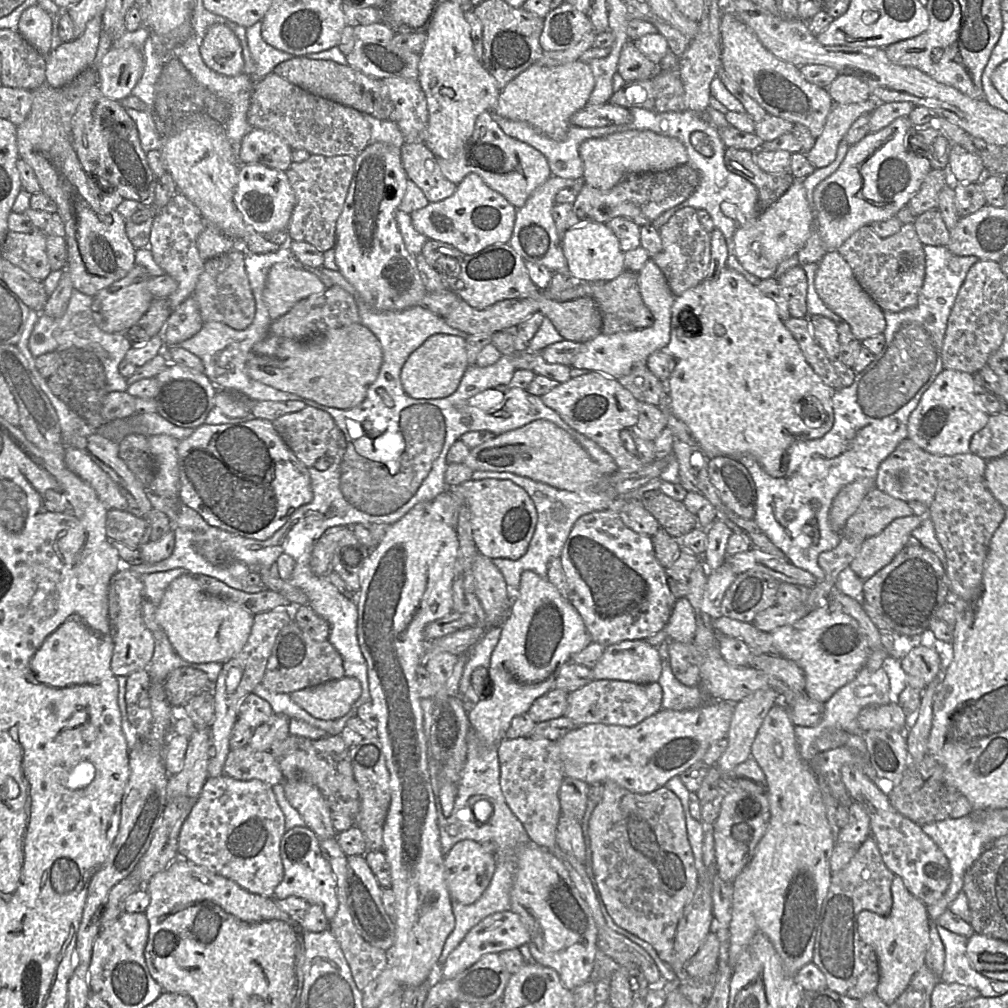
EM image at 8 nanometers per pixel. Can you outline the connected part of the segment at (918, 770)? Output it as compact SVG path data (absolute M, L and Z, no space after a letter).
M929 754L921 762L909 765L900 783L889 792L888 798L899 813L920 826L961 818L974 810L964 795L946 785L942 765Z

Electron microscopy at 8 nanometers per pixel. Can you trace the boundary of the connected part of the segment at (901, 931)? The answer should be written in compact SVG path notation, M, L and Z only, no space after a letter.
M895 876L891 884L893 905L887 916L863 910L857 916L857 929L861 940L875 951L879 964L879 982L875 993L887 1004L891 1005L907 988L914 974L925 965L925 956L930 945L929 917L927 906L904 885L903 879Z

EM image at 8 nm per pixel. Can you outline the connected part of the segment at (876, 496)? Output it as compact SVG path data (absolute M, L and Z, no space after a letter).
M872 487L847 519L841 536L869 538L879 534L893 520L910 515L913 511L907 502Z

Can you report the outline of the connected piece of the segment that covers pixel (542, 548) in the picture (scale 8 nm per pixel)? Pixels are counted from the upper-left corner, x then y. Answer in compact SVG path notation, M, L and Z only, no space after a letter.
M668 456L663 459L654 460L651 464L647 464L635 472L617 471L603 479L603 485L576 492L560 490L548 484L534 481L530 478L519 476L510 472L473 471L473 480L490 478L512 481L528 493L537 510L538 520L535 532L526 553L517 560L505 558L491 559L503 575L504 580L511 592L516 592L518 589L521 575L524 571L530 570L541 577L547 576L550 561L553 558L560 557L567 537L578 518L588 513L606 510L609 508L613 499L647 484L652 479L659 478L663 470L668 465L671 457L672 456Z

